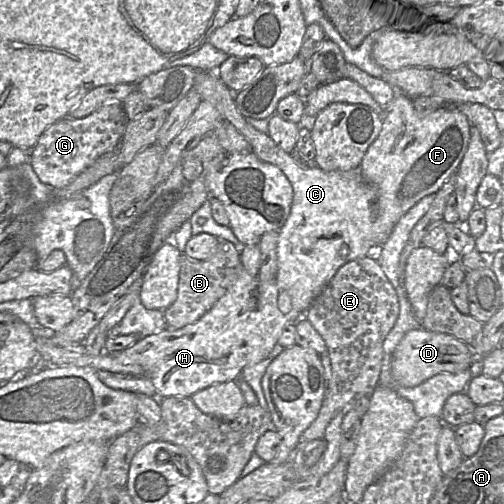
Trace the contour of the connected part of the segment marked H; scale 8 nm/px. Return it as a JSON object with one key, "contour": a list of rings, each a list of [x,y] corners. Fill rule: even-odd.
{"contour":[[[242,269],[228,291],[198,321],[180,329],[167,328],[158,334],[141,337],[134,345],[118,353],[118,358],[128,358],[141,365],[145,376],[150,378],[157,389],[157,397],[191,397],[200,390],[217,383],[238,381],[245,367],[254,365],[267,358],[287,324],[297,323],[304,317],[293,309],[284,314],[278,306],[279,288],[276,281],[263,282],[257,276]]]}

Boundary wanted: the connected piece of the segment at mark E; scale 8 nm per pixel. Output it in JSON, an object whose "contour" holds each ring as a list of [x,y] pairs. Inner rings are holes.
{"contour":[[[375,255],[341,266],[305,314],[326,342],[332,377],[316,420],[303,432],[301,443],[320,439],[333,417],[358,397],[370,397],[379,385],[383,342],[399,315],[398,295]]]}

